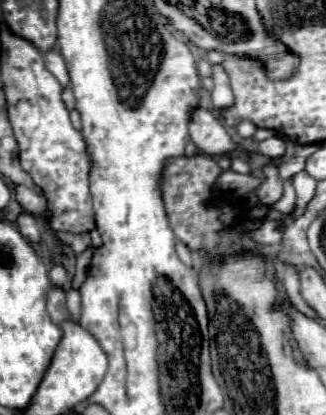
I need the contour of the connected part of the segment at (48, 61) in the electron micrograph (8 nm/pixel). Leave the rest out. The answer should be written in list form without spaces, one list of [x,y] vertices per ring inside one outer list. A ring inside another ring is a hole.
[[[51,50],[51,52],[47,52],[43,58],[45,58],[45,68],[61,82],[61,86],[67,86],[67,84],[69,84],[69,74],[67,74],[63,56],[61,56],[57,50]]]

